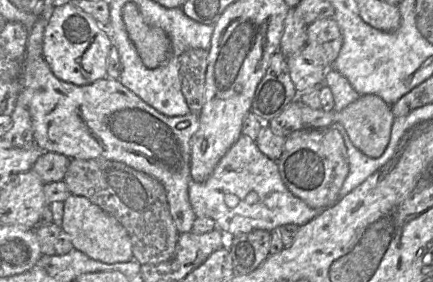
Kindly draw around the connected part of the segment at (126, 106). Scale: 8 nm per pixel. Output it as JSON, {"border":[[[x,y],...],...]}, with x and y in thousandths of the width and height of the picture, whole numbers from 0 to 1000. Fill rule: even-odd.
{"border":[[[99,202],[58,213],[46,266],[46,330],[39,358],[55,358],[67,390],[79,511],[99,539],[122,539],[159,564],[245,564],[293,589],[363,635],[381,667],[395,770],[413,826],[443,819],[453,762],[436,709],[441,645],[441,493],[460,454],[457,411],[439,397],[425,411],[390,415],[335,365],[273,280],[240,277],[196,305],[176,305],[136,284]]]}

